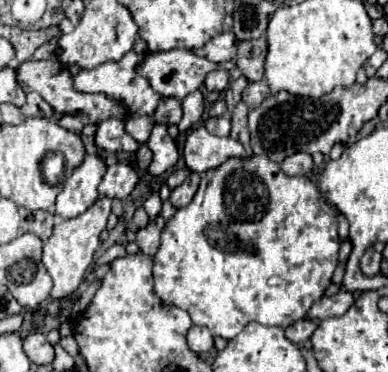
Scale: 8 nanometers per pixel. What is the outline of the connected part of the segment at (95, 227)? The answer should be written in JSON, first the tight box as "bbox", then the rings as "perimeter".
{"bbox":[42,197,112,299],"perimeter":[[[102,197],[86,213],[54,225],[54,233],[48,239],[48,243],[44,243],[44,255],[42,255],[42,263],[48,269],[50,277],[54,279],[54,287],[50,293],[52,299],[64,299],[72,295],[76,287],[84,281],[88,267],[94,263],[94,253],[100,247],[100,233],[106,229],[110,203],[112,201],[108,197]]]}

